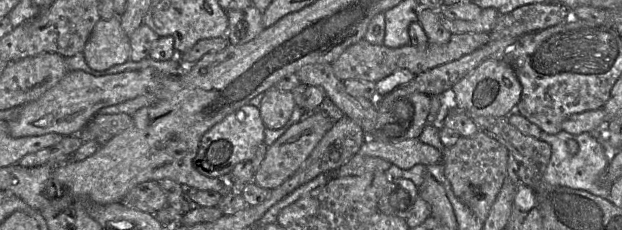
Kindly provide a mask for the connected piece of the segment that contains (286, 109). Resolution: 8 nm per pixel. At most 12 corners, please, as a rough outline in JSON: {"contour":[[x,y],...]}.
{"contour":[[272,87],[258,108],[266,128],[280,129],[296,102],[292,91]]}

